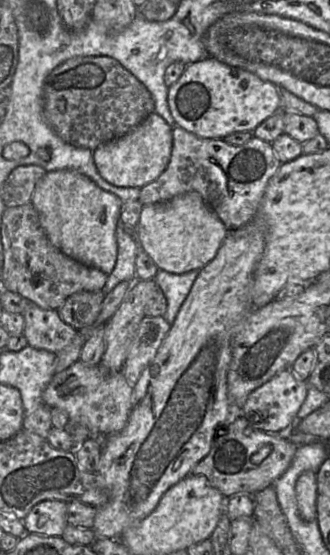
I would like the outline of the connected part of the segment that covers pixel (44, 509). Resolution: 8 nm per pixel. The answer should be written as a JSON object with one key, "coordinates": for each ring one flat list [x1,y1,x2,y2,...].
{"coordinates":[[45,500,36,504,21,521,27,533,58,537,67,526,66,514,66,502]]}

